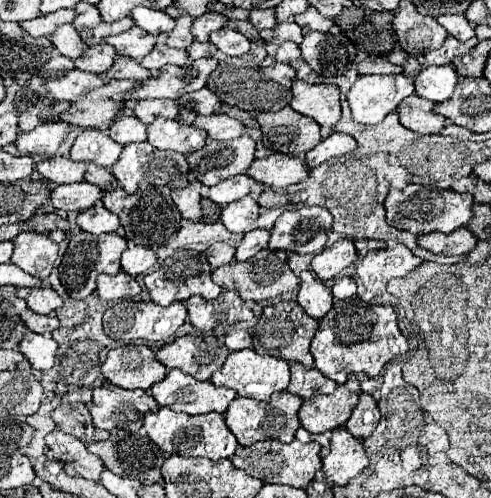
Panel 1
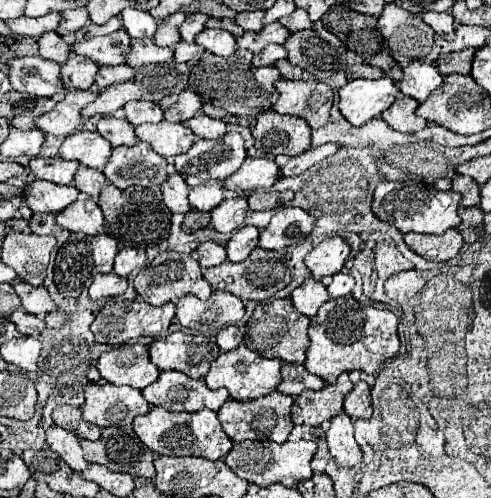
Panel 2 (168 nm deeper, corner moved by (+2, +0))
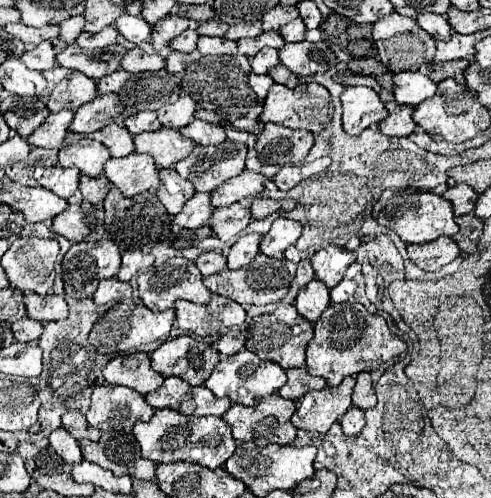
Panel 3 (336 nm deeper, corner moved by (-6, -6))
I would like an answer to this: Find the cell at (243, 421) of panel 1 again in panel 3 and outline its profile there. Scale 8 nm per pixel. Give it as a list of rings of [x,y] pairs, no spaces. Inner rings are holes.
[[[278,393],[262,399],[256,407],[244,407],[244,405],[232,405],[224,413],[224,421],[232,427],[232,435],[236,441],[254,441],[256,445],[290,445],[296,439],[296,427],[290,423],[290,417],[294,413],[294,401],[280,397]]]

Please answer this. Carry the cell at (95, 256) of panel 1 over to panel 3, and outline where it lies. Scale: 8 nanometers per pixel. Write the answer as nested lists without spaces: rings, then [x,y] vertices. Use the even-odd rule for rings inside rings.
[[[110,239],[96,243],[74,243],[62,261],[64,293],[74,299],[92,297],[102,279],[116,277],[120,249]]]

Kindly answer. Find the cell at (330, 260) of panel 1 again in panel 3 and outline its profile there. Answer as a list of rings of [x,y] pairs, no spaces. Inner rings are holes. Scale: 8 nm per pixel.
[[[328,245],[326,249],[320,249],[312,257],[312,269],[320,281],[324,281],[328,287],[338,285],[344,279],[346,269],[356,261],[356,253],[346,251],[338,245]]]

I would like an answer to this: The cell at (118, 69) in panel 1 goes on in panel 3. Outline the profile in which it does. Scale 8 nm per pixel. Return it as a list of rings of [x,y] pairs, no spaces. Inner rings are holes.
[[[118,69],[118,71],[114,71],[112,75],[102,77],[102,79],[98,79],[98,81],[96,81],[96,83],[98,83],[98,91],[100,91],[100,93],[118,91],[118,89],[124,85],[124,81],[126,81],[126,79],[130,79],[130,73],[128,73],[128,71],[124,71],[124,69]]]

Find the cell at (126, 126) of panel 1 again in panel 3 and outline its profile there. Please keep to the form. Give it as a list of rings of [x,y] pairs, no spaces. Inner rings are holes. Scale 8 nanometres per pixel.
[[[110,123],[104,129],[100,129],[98,139],[110,149],[110,155],[112,157],[126,157],[132,151],[136,151],[132,133],[126,127],[116,125],[116,123]]]

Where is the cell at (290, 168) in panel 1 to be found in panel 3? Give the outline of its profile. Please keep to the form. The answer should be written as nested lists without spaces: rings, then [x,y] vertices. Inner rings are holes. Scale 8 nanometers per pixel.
[[[246,169],[238,177],[230,179],[228,183],[224,183],[216,191],[212,191],[212,205],[214,207],[228,207],[240,199],[258,197],[264,191],[266,181],[268,181],[266,175]]]

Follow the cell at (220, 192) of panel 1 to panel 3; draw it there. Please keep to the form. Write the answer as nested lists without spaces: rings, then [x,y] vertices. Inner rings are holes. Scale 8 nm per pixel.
[[[194,193],[184,205],[184,209],[174,215],[172,223],[186,227],[186,229],[198,229],[202,227],[210,217],[212,217],[212,203],[210,203],[210,193]]]

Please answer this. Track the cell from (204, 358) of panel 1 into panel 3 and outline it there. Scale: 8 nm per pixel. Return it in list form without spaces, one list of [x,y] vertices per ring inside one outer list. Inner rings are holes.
[[[188,335],[164,341],[152,353],[152,369],[162,377],[176,375],[190,385],[204,385],[214,365],[220,361],[220,353],[214,345],[196,341]]]

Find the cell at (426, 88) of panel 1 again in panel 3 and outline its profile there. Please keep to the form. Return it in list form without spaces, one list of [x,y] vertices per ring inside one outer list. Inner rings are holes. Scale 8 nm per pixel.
[[[400,71],[394,75],[394,97],[398,103],[418,105],[436,95],[436,83],[420,71]]]

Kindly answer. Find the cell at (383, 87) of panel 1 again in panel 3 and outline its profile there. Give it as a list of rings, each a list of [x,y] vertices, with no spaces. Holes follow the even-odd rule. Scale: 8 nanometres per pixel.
[[[346,87],[340,101],[344,109],[342,125],[350,135],[360,135],[364,129],[388,115],[388,109],[380,101],[380,95],[370,87]]]

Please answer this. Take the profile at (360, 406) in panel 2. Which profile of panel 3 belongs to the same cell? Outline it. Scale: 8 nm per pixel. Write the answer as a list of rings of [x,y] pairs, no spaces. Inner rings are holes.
[[[358,373],[356,387],[352,393],[352,405],[366,411],[376,407],[376,395],[374,395],[374,383],[370,379],[370,373]]]

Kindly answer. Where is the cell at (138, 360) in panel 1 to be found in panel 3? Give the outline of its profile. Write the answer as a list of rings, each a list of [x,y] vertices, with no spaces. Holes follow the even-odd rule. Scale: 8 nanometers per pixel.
[[[144,351],[114,357],[102,369],[102,375],[108,383],[126,385],[142,395],[156,391],[164,381],[164,377],[152,369],[150,355]]]

